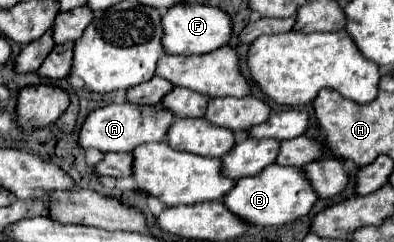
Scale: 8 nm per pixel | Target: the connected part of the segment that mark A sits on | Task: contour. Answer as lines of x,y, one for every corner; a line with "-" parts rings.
131,102
109,104
89,112
81,130
79,130
79,146
101,152
131,152
139,144
161,142
165,138
165,130
171,126
173,116
163,106
137,106

